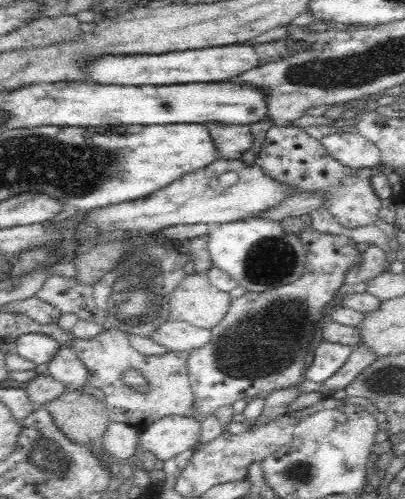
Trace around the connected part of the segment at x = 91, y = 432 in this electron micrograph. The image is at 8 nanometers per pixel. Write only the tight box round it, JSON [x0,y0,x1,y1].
[42,390,123,480]

